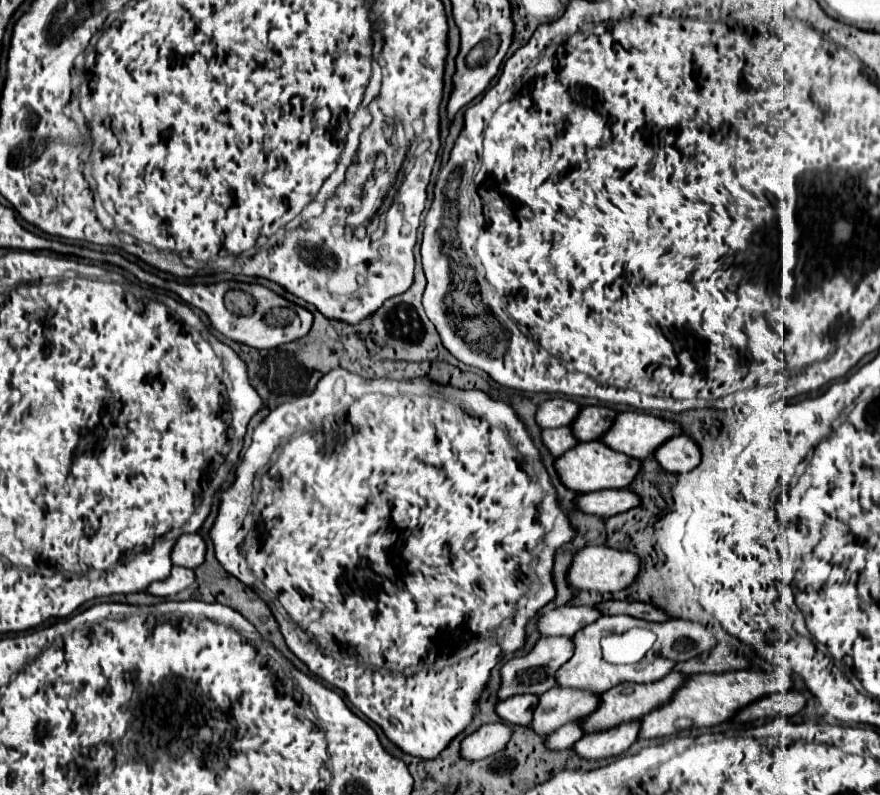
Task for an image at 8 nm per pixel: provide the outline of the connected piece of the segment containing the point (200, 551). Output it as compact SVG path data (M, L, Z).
M184 534L172 552L172 562L184 568L198 568L206 558L206 542L200 534Z

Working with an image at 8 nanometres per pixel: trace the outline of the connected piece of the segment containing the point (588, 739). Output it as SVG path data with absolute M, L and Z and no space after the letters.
M632 720L628 724L622 724L618 728L600 732L600 734L588 734L574 744L574 752L578 752L584 760L604 760L614 758L622 752L626 752L634 742L638 734L638 720Z

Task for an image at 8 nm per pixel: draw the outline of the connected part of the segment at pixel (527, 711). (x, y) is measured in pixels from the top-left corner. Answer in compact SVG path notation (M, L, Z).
M520 694L520 696L514 696L510 700L498 702L496 704L496 714L506 724L528 726L530 720L532 720L532 710L534 710L536 704L538 704L538 696L534 696L534 694Z

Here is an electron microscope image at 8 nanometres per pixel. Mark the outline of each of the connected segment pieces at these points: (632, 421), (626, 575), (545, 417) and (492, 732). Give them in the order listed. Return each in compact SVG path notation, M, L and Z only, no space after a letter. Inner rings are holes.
M622 412L600 440L616 452L642 460L676 434L680 434L680 428L672 422L642 412Z
M586 546L572 556L572 564L566 572L566 582L574 592L590 590L590 592L618 592L628 588L638 574L638 558L630 552L612 550L608 546Z
M552 398L538 406L536 410L536 422L540 428L560 428L570 426L576 418L580 406L566 398Z
M486 724L474 734L466 736L460 744L460 756L468 762L484 760L502 750L510 740L510 728L506 724Z

